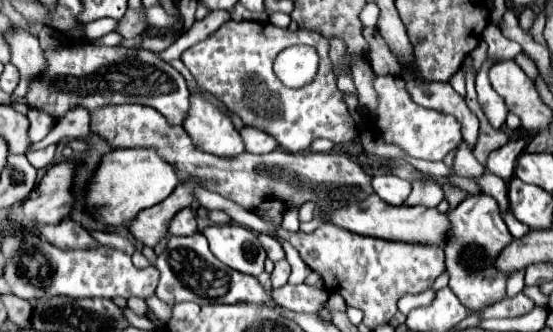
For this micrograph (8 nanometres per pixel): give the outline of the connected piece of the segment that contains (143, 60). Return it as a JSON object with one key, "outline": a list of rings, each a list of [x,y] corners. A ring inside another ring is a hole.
{"outline":[[[75,41],[67,45],[49,47],[43,51],[47,65],[45,71],[35,77],[25,95],[27,103],[51,115],[55,121],[63,119],[67,111],[85,107],[89,113],[105,105],[139,103],[157,109],[171,125],[181,125],[189,109],[189,89],[183,75],[173,69],[159,53],[143,47],[105,47],[95,41]]]}

